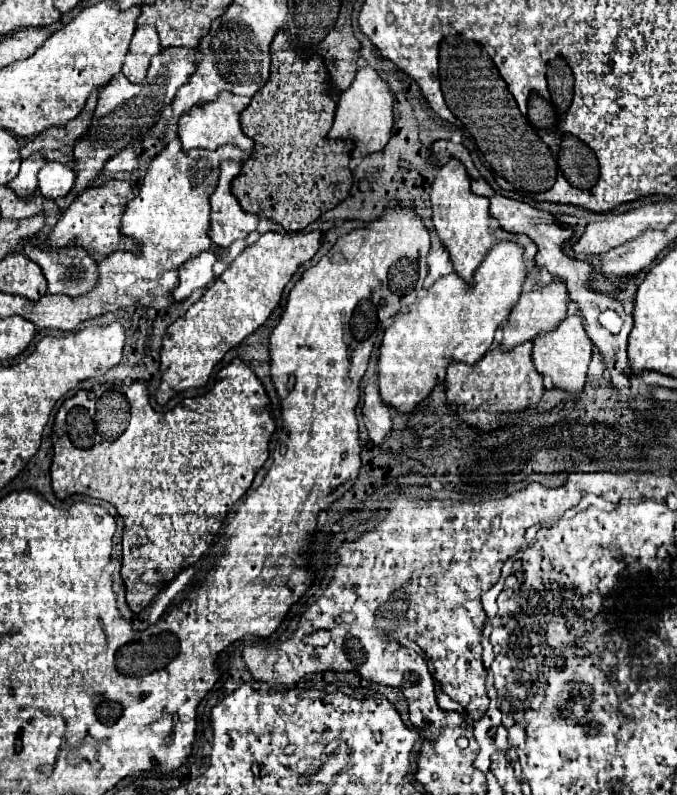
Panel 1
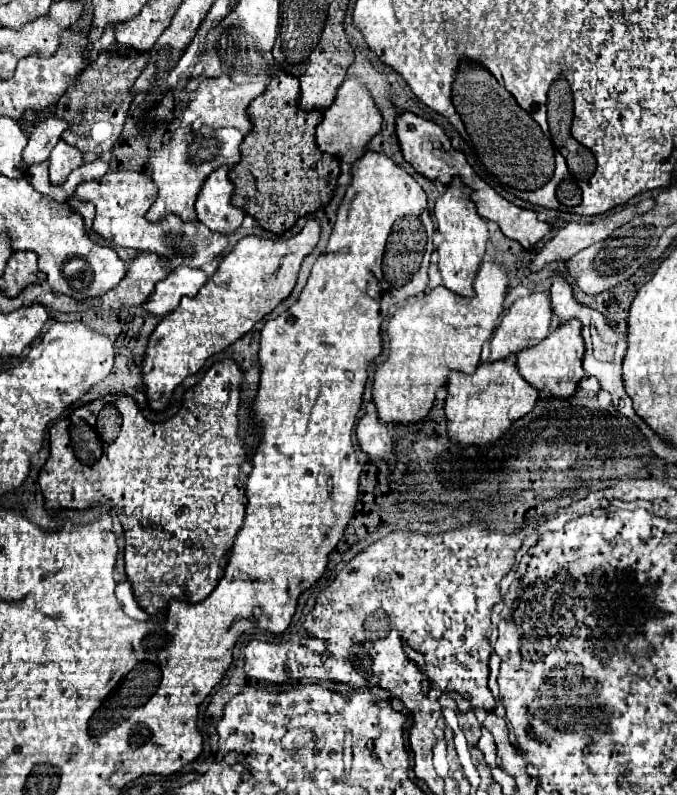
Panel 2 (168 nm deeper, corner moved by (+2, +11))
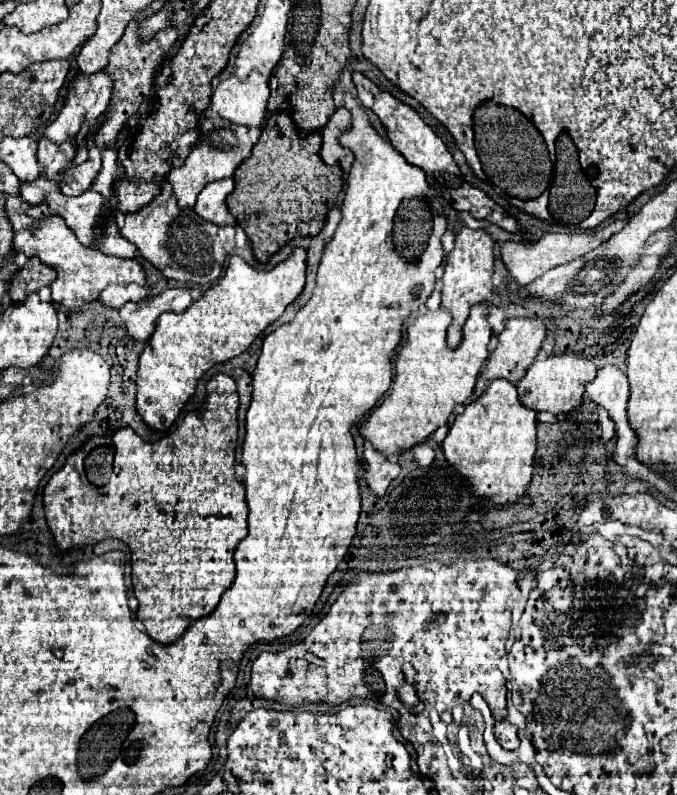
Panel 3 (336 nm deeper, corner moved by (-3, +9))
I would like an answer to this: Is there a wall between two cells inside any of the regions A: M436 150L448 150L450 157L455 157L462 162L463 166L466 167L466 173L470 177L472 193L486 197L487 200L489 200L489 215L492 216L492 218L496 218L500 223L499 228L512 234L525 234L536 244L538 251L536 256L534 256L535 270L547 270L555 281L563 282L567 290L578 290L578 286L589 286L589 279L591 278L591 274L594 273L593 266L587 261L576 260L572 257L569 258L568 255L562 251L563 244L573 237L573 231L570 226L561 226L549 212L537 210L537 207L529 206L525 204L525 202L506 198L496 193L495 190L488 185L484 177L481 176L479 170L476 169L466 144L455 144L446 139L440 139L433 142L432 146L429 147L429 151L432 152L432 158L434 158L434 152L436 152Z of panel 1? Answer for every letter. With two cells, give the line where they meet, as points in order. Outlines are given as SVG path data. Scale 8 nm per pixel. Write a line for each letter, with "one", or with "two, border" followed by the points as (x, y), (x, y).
A: one

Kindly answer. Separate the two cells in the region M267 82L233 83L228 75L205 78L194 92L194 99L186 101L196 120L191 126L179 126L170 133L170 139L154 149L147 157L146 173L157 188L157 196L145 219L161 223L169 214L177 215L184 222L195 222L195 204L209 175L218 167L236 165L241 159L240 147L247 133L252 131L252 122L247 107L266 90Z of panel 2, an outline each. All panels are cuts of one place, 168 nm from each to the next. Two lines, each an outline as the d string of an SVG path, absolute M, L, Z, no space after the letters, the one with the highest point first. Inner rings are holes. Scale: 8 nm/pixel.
M228 75L215 78L205 78L194 92L194 99L186 101L186 106L193 111L196 120L191 124L192 131L199 131L202 126L220 129L235 127L246 136L252 131L252 122L247 115L247 107L256 97L266 90L267 82L233 83Z
M179 126L176 131L170 133L170 139L162 143L161 147L154 149L147 157L146 173L154 182L157 188L157 196L150 209L146 212L145 219L151 223L161 223L169 214L177 215L184 222L195 222L197 214L195 204L200 194L200 189L204 185L209 175L218 167L228 165L229 168L236 165L241 159L240 147L244 139L244 134L235 127L212 129L202 126L199 131L192 131L191 126Z

